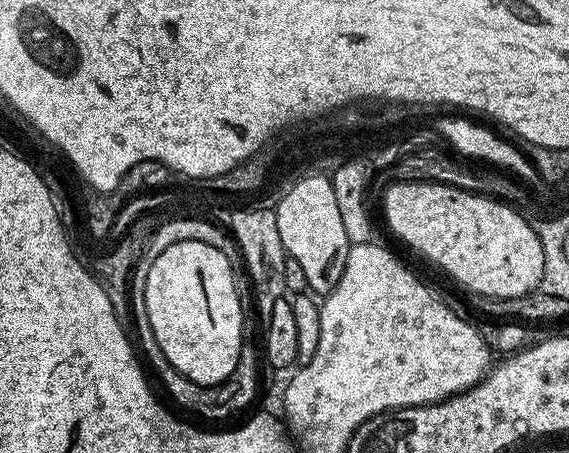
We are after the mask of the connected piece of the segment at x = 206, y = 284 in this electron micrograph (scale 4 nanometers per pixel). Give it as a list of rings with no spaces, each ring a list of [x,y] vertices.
[[[184,240],[175,242],[175,246],[167,246],[167,250],[155,258],[147,274],[145,305],[155,342],[159,342],[159,350],[163,350],[167,362],[171,362],[181,376],[200,384],[221,384],[233,373],[237,359],[241,357],[243,313],[231,266],[225,255],[215,250],[215,246],[207,246],[207,242],[202,240]]]

